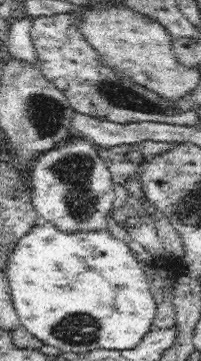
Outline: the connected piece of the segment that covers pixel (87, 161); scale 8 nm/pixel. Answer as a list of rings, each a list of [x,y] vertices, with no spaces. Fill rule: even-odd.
[[[74,136],[72,139],[40,155],[29,174],[32,203],[38,217],[50,222],[62,233],[102,231],[115,199],[111,171],[97,154],[90,140]]]

